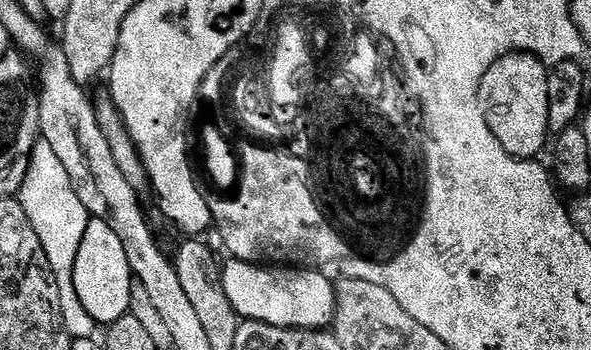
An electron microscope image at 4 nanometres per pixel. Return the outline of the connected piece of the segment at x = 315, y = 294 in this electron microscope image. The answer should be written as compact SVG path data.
M229 261L221 272L221 284L227 293L227 301L231 301L242 320L254 319L276 327L294 327L297 331L319 331L328 328L337 313L334 280L329 280L317 269Z

